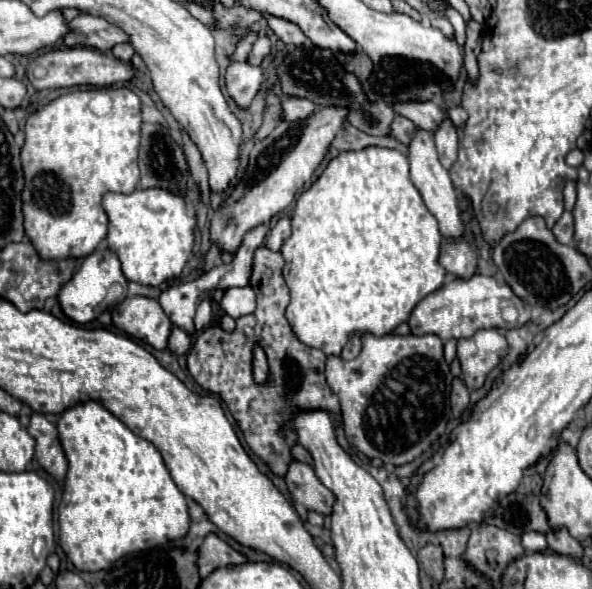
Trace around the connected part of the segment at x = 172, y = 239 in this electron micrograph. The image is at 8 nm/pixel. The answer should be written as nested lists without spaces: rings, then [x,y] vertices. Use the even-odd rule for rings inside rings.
[[[136,189],[130,195],[106,193],[102,197],[108,213],[108,247],[120,257],[128,281],[140,285],[160,285],[182,273],[194,245],[196,217],[188,213],[186,197],[168,189]]]

